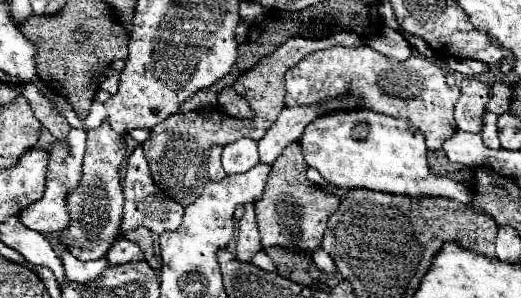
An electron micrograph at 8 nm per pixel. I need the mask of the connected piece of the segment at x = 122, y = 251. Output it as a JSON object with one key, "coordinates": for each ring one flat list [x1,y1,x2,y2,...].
{"coordinates":[[121,237,113,243,113,247,107,253,107,261,111,265,123,265,123,263,131,263,131,261,143,261,143,251,139,249,137,243]]}

